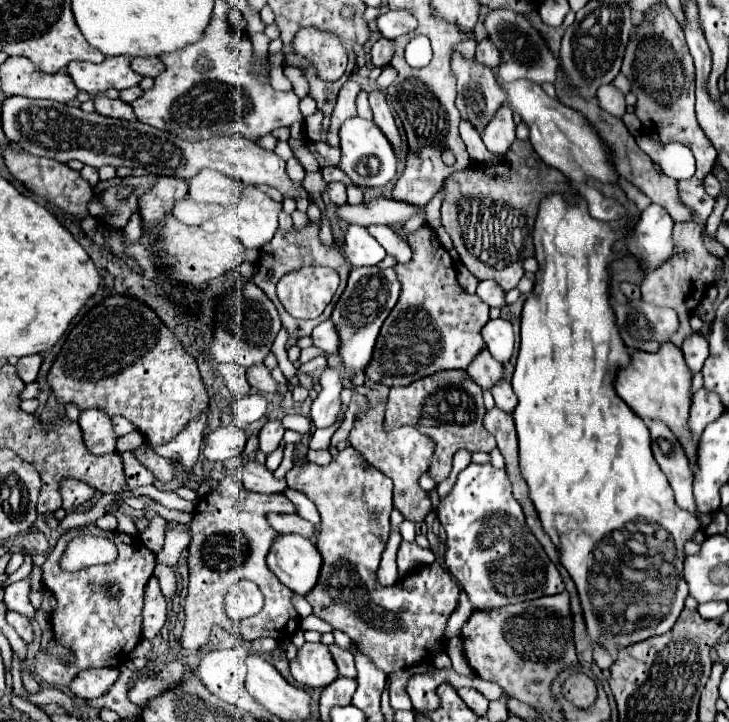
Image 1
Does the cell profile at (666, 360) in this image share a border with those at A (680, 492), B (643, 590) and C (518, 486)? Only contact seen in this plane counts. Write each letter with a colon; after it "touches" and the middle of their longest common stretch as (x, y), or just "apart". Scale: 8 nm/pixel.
A: touches (675, 435)
B: touches (621, 397)
C: apart

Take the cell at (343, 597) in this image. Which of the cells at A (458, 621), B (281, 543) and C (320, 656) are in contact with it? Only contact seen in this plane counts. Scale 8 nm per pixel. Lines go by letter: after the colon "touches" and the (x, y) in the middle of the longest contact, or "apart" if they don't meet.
A: touches (449, 616)
B: touches (319, 568)
C: apart

